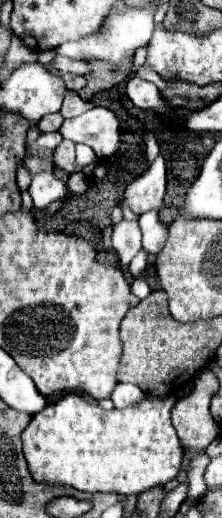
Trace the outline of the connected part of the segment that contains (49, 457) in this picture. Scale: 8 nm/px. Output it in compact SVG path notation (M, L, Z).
M68 394L38 412L22 432L24 456L38 482L66 484L82 492L116 492L138 496L174 480L184 448L170 420L176 396L146 396L128 408L102 410L78 394Z

